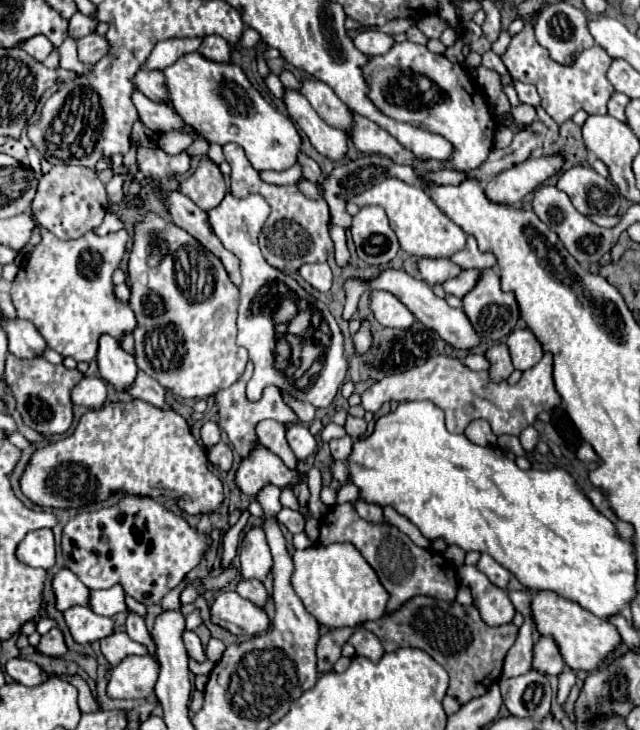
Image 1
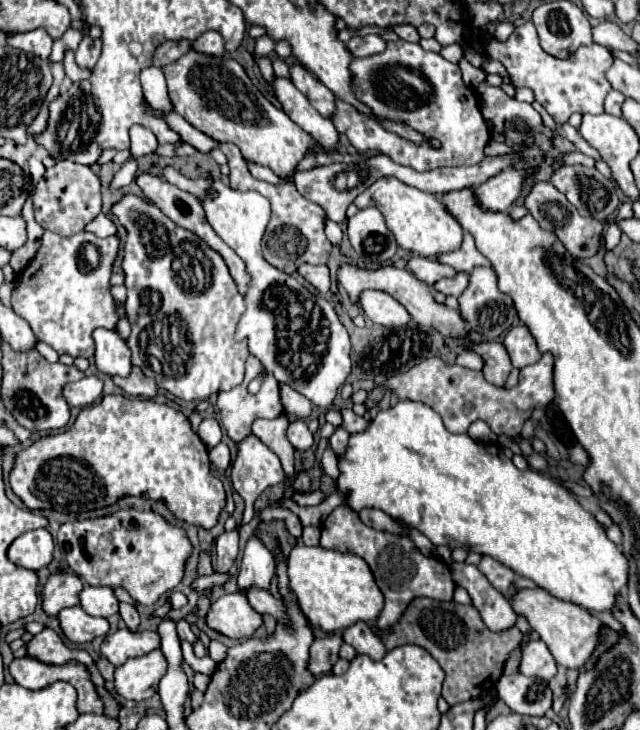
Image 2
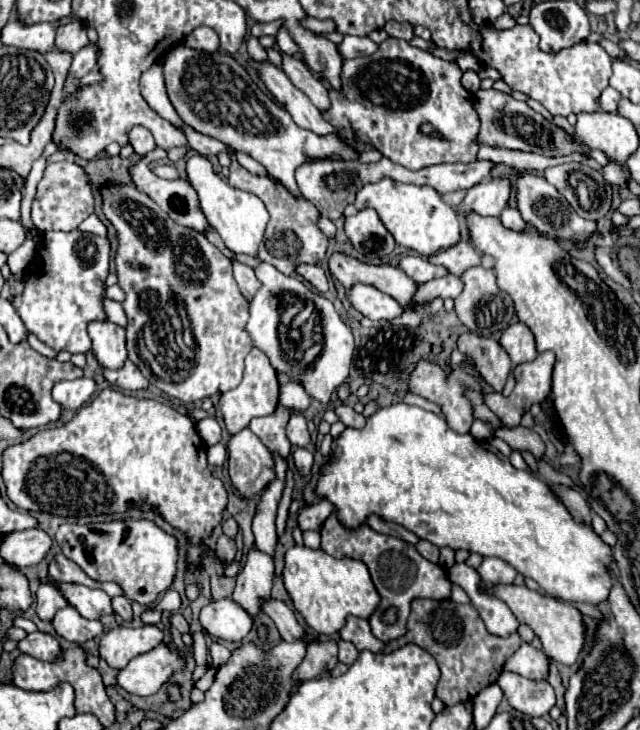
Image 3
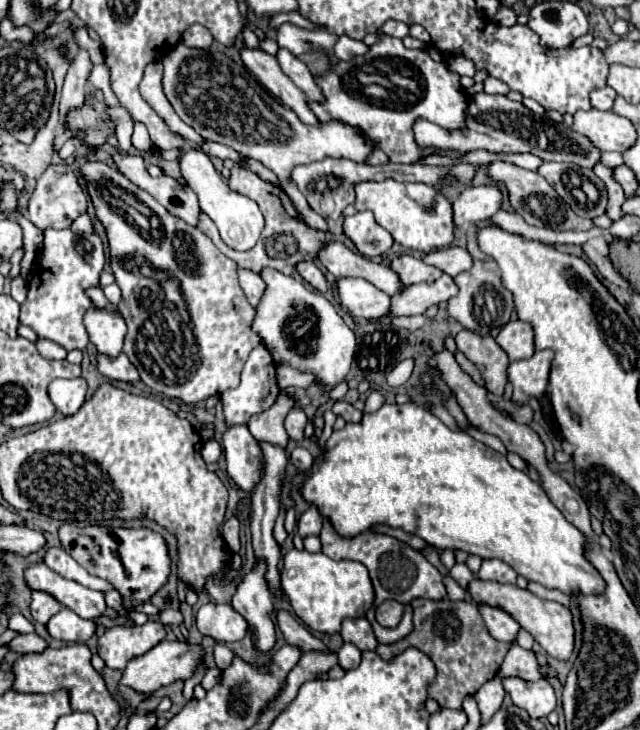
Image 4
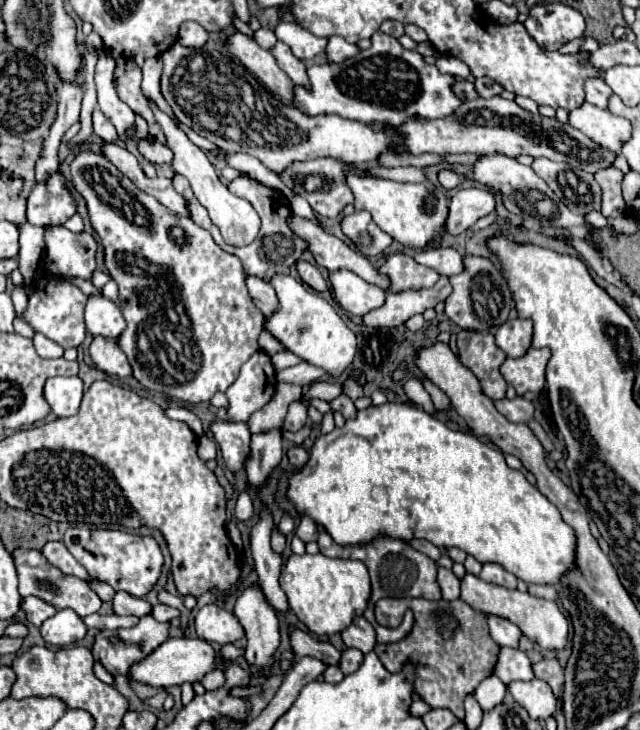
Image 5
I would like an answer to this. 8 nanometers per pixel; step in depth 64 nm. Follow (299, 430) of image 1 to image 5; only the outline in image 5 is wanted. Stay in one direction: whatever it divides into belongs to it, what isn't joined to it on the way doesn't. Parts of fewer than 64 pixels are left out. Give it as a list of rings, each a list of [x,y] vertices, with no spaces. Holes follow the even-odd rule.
[[[302,400],[298,402],[292,402],[290,408],[288,408],[288,414],[284,418],[284,430],[290,430],[290,432],[296,432],[300,430],[308,420],[308,414],[306,414],[306,404]]]

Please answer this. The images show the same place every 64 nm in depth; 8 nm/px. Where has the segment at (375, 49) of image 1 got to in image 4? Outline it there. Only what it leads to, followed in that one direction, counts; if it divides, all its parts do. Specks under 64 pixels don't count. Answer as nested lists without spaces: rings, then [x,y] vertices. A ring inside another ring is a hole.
[[[340,36],[338,42],[336,42],[334,48],[332,48],[332,54],[334,54],[338,60],[352,60],[354,56],[364,54],[366,50],[368,50],[368,46],[364,46],[364,42],[352,40],[352,38],[348,38],[348,36]]]

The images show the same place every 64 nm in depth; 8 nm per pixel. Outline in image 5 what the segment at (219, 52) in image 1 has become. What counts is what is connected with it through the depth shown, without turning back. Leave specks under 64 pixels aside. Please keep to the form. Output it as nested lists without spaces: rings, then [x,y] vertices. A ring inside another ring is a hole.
[[[184,22],[178,32],[178,42],[190,48],[202,48],[208,40],[208,32],[196,22]]]

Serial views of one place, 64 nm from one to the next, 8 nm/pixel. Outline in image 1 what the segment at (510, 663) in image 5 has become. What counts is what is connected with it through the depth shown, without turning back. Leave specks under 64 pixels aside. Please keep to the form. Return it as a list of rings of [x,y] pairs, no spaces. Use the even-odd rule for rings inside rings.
[[[540,638],[532,648],[532,670],[544,676],[558,676],[564,670],[564,660],[552,638]]]

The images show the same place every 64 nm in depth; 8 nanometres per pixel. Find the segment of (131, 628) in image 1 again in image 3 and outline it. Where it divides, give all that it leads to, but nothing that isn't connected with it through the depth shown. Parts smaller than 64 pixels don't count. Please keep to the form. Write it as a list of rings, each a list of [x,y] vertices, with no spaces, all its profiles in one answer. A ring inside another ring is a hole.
[[[114,596],[112,598],[112,610],[116,614],[120,614],[120,618],[124,620],[130,620],[132,616],[132,608],[130,608],[130,600],[126,596]]]

